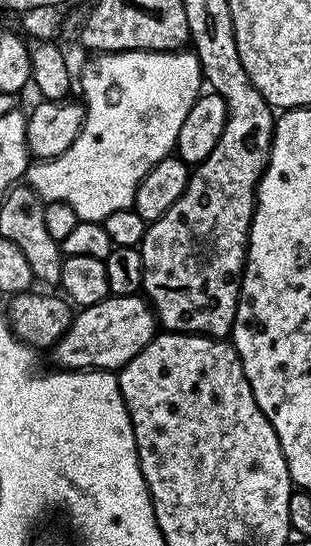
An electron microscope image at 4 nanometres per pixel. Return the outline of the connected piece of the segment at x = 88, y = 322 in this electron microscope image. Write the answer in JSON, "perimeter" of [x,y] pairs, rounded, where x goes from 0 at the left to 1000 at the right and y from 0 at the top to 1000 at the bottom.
{"perimeter":[[[457,540],[341,542],[283,564],[254,564],[238,586],[170,636],[177,659],[203,678],[379,678],[457,641],[505,612],[486,559]]]}

